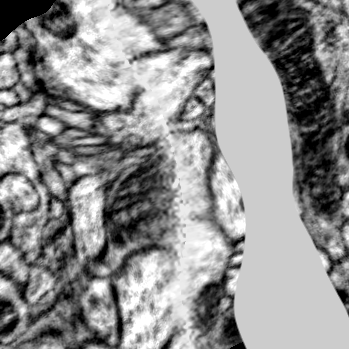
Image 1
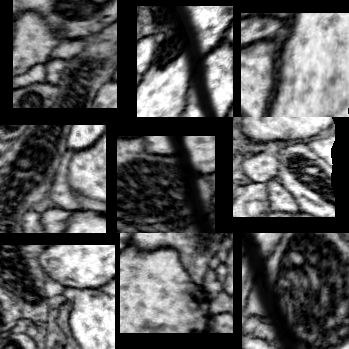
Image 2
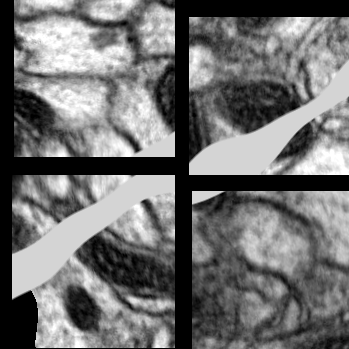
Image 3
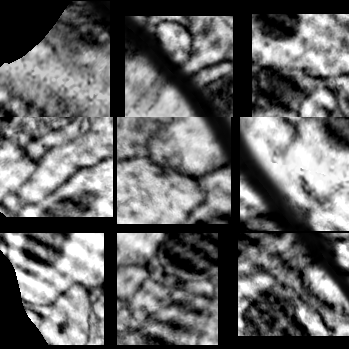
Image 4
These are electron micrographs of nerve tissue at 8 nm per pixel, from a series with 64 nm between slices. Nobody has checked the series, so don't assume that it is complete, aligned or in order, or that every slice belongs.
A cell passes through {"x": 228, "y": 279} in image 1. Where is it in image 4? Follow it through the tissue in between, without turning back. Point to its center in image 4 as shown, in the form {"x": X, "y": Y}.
{"x": 316, "y": 107}

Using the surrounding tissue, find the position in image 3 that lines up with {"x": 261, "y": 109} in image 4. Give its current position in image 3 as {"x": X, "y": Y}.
{"x": 110, "y": 244}

